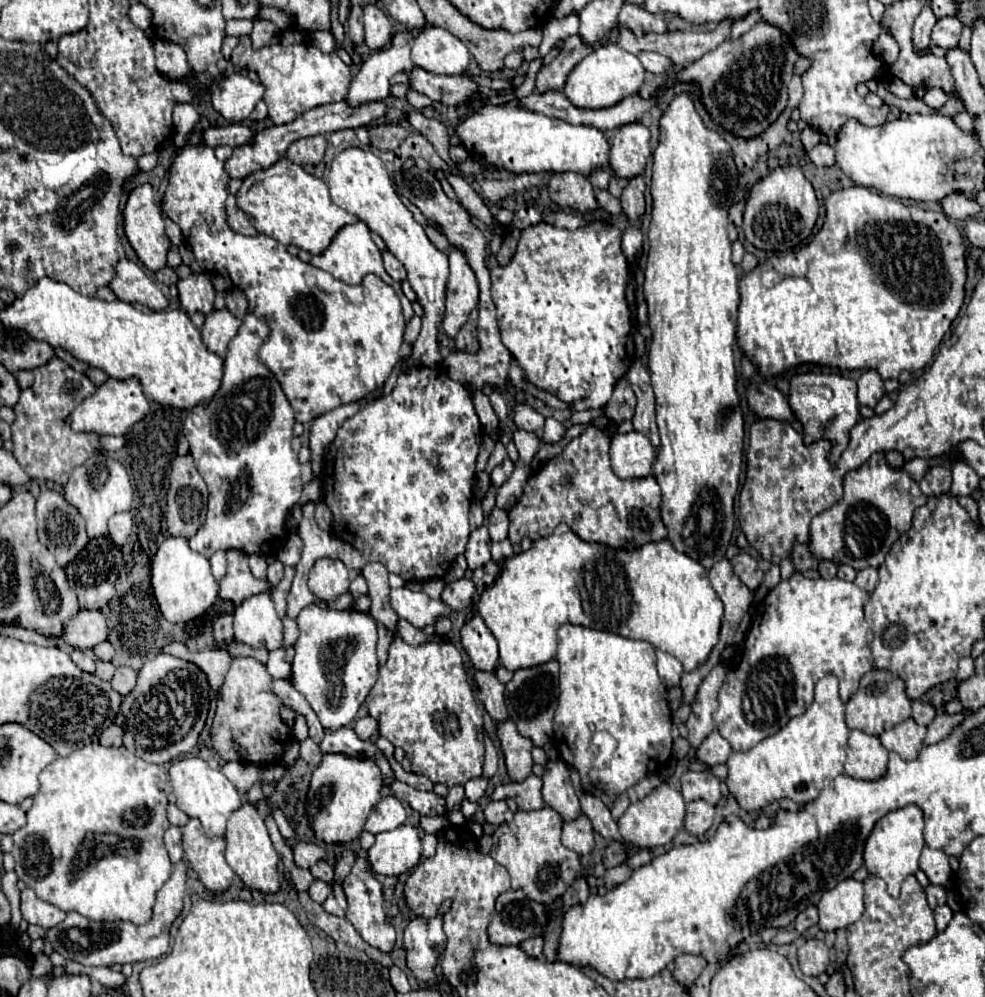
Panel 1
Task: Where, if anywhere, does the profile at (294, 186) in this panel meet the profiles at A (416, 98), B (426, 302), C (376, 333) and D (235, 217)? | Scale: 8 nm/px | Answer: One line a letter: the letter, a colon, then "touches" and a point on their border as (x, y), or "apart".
A: apart
B: touches (337, 204)
C: touches (273, 238)
D: touches (245, 214)

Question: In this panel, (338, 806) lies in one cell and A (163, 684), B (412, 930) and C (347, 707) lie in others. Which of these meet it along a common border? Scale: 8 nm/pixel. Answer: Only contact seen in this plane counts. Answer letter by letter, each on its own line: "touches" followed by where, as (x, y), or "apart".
A: apart
B: apart
C: apart

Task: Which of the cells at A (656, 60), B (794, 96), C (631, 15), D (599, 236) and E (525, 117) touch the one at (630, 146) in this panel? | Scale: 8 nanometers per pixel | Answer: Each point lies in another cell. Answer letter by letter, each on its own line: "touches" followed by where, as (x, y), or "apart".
A: apart
B: apart
C: apart
D: apart
E: touches (609, 152)

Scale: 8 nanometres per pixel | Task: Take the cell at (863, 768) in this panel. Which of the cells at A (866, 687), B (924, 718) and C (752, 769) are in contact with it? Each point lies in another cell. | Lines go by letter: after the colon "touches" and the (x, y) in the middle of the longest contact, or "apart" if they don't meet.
A: touches (865, 731)
B: apart
C: touches (846, 750)

